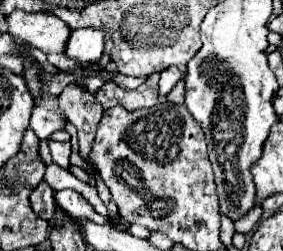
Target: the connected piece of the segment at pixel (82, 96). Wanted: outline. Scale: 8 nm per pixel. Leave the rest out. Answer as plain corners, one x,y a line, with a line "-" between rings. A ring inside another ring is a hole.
78,83
66,85
58,99
62,115
68,123
72,123
78,129
78,149
80,155
88,161
88,151
104,109
94,99
94,95
88,89
82,89

